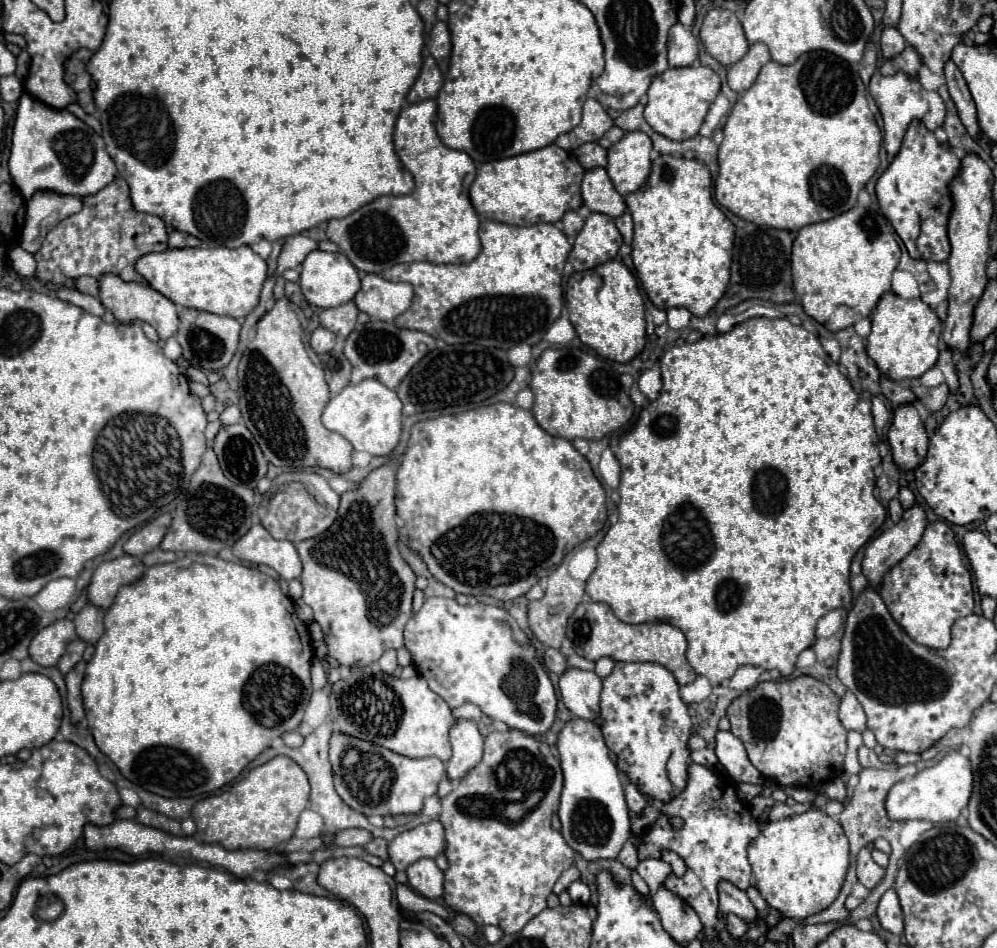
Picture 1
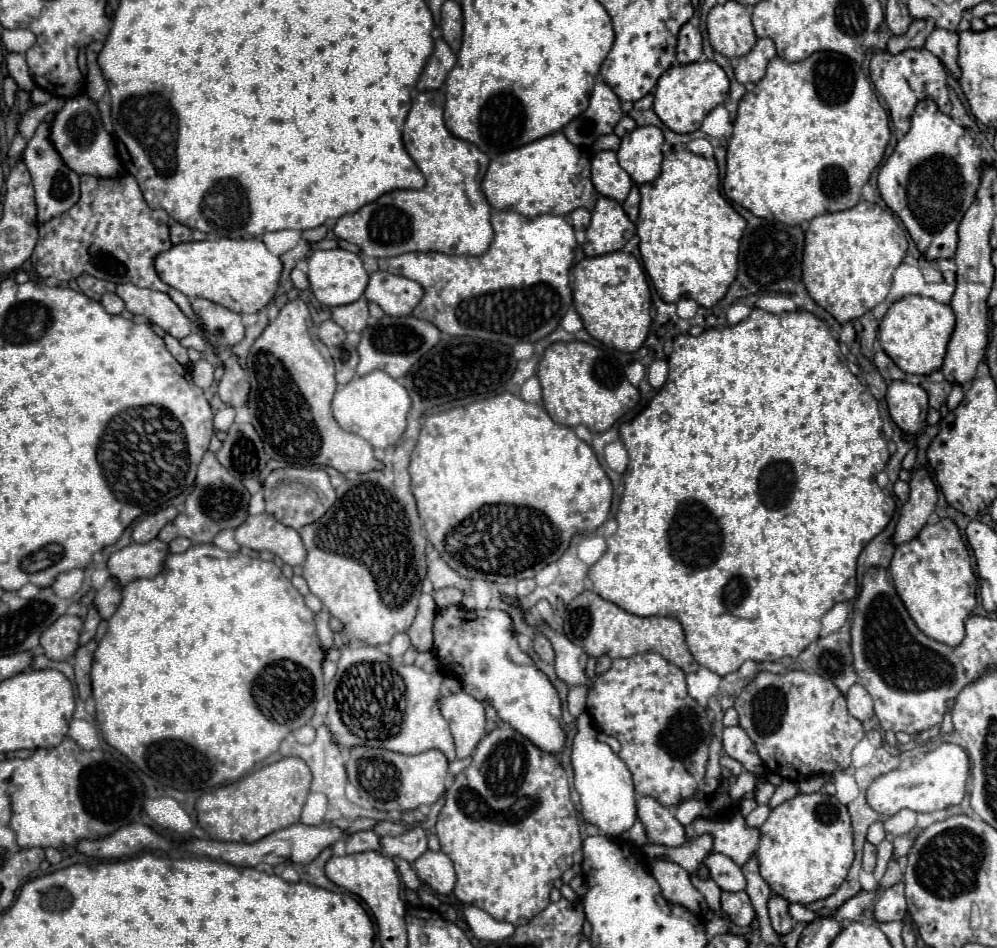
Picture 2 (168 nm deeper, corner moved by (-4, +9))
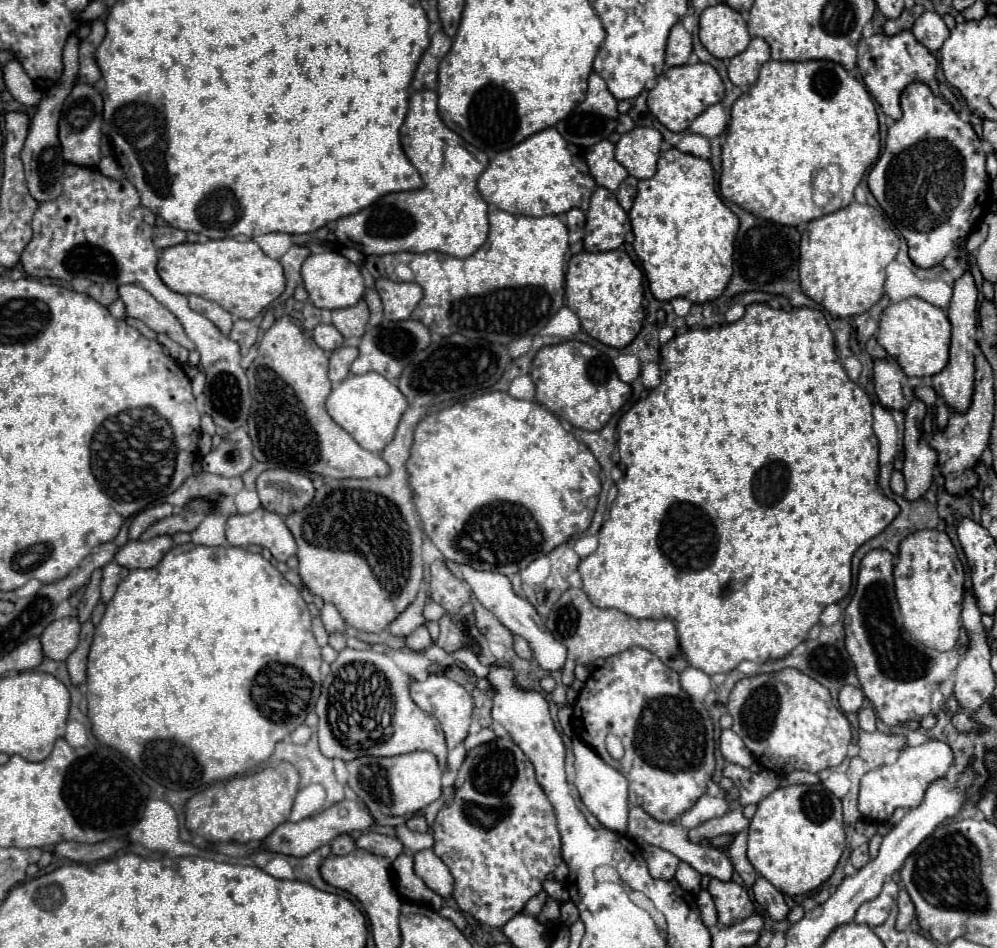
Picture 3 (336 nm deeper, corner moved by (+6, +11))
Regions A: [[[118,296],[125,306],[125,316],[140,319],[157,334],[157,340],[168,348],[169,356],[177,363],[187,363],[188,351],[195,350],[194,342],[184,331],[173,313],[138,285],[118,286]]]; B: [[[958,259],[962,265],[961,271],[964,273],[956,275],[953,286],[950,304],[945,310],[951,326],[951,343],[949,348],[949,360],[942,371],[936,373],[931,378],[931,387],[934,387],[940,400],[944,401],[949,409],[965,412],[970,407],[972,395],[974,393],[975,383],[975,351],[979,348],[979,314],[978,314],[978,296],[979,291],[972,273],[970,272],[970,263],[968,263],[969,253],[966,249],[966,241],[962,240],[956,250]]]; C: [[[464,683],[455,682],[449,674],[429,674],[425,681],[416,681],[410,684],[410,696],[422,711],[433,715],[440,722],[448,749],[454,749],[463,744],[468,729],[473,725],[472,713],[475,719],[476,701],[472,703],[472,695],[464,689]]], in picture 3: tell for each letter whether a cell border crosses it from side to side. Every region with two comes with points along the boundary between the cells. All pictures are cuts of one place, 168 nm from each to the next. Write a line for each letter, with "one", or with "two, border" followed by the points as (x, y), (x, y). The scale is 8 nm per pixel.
A: two, border (157, 334), (166, 334), (188, 350)
B: one
C: one

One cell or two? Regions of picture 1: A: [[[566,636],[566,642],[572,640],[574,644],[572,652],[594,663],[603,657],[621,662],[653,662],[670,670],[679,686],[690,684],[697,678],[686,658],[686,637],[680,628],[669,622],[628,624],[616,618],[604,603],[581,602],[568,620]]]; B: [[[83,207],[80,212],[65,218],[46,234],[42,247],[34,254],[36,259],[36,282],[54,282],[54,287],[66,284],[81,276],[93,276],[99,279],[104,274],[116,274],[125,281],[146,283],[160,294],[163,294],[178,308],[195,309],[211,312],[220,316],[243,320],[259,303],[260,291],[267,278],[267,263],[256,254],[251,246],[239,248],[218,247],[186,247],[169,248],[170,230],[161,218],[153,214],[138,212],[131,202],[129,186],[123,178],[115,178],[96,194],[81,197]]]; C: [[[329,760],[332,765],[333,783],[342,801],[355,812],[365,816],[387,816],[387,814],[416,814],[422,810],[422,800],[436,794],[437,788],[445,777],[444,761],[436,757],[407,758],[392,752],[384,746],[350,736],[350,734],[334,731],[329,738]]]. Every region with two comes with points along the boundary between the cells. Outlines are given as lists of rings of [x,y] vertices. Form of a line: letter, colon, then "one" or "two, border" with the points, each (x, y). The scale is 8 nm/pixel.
A: one
B: two, border (168, 248), (161, 251), (144, 253), (134, 263), (133, 268), (145, 282)
C: one

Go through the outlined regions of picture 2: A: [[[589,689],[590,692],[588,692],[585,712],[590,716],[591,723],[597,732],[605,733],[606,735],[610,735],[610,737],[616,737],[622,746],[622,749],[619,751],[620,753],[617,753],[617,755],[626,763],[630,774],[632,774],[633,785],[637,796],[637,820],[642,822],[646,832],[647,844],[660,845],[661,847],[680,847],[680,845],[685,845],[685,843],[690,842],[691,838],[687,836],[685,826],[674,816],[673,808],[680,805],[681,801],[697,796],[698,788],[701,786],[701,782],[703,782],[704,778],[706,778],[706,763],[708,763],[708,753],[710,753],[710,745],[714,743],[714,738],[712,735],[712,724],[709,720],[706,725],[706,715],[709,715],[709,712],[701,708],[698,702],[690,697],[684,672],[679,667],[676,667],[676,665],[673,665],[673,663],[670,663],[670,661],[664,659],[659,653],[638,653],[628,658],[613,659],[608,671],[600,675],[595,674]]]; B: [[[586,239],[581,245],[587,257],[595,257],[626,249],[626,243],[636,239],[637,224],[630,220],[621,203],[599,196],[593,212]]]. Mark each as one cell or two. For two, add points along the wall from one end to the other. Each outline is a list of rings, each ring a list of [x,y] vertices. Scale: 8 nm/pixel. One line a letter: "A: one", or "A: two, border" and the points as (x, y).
A: two, border (637, 798), (640, 796), (651, 796), (662, 805), (672, 808)
B: one

